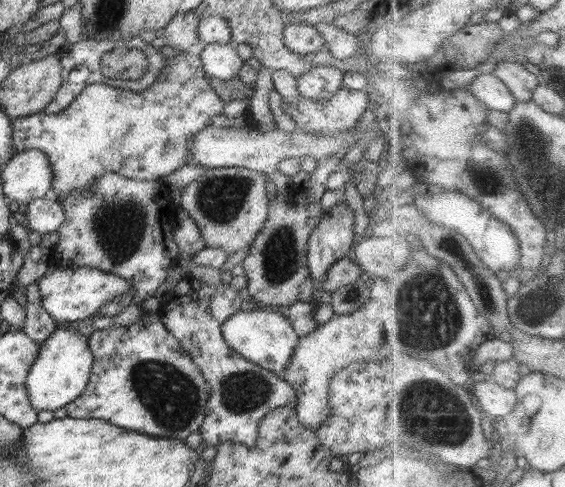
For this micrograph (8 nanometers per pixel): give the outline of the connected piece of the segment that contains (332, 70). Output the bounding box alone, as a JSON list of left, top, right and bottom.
[297,66,344,99]

